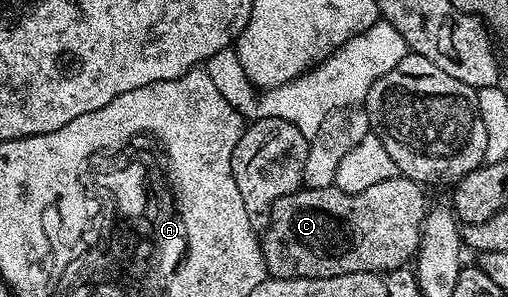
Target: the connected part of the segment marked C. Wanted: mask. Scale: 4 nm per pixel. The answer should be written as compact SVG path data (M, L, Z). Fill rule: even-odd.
M396 177L380 180L364 192L344 192L332 185L328 188L307 190L299 188L294 193L276 200L270 209L270 219L261 231L262 255L266 272L272 278L331 278L341 274L377 274L394 270L417 255L422 239L422 222L426 219L428 201L419 183L411 178Z

